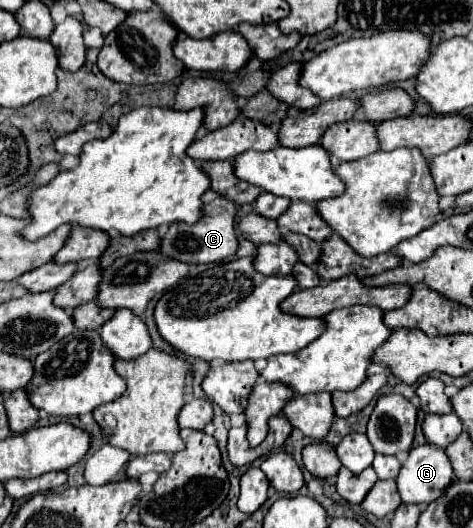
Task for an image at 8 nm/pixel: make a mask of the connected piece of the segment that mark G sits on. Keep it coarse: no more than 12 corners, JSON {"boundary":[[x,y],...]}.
{"boundary":[[444,450],[408,452],[396,482],[404,502],[426,506],[454,478]]}

